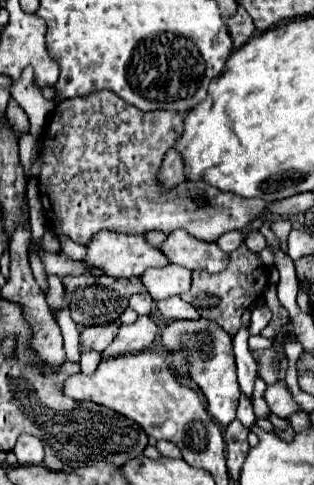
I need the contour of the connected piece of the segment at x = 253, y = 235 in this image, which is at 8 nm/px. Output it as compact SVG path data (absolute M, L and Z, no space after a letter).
M255 230L255 232L249 232L249 234L245 236L245 240L243 240L243 242L245 242L245 246L247 246L251 252L255 252L255 254L257 254L257 252L261 252L263 248L267 248L267 242L265 242L263 234L261 234L261 232L257 232L257 230Z

